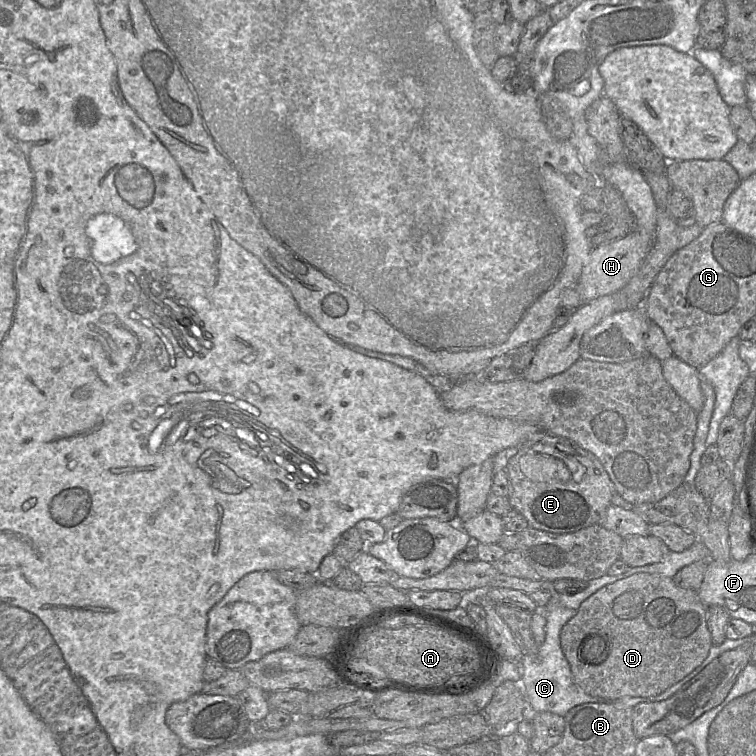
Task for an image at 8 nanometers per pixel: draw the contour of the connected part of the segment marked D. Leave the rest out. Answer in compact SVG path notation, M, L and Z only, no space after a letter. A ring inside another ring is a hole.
M636 573L600 588L579 606L576 614L560 631L560 646L570 665L575 684L585 693L605 701L615 701L625 696L650 697L662 693L702 665L712 645L711 633L707 626L707 607L701 602L697 591L676 586L673 578L649 573Z

